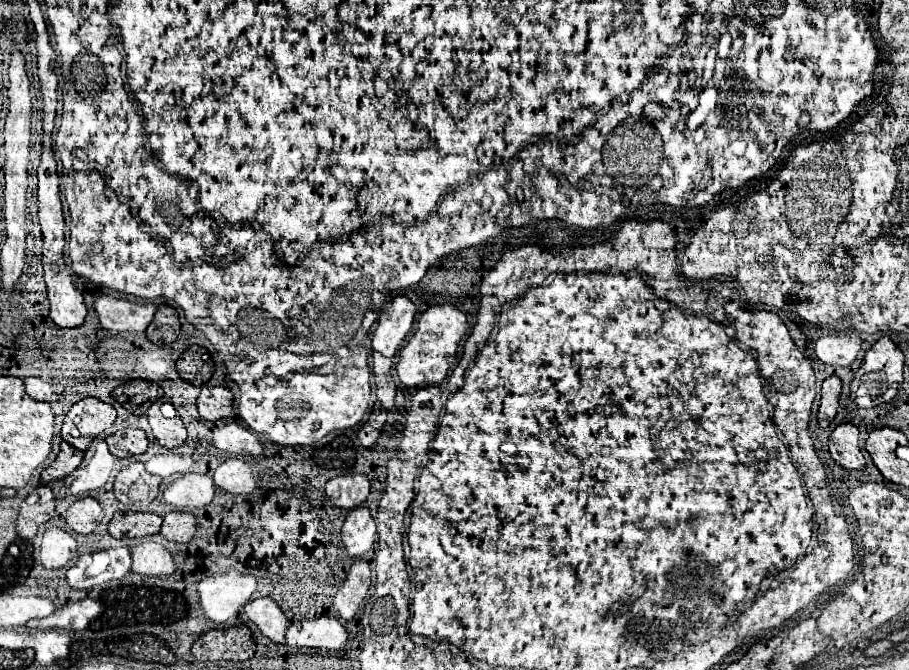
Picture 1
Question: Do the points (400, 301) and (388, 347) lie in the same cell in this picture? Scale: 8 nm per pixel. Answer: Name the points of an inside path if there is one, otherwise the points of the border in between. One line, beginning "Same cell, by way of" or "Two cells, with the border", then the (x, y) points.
Same cell, by way of (394, 323)

